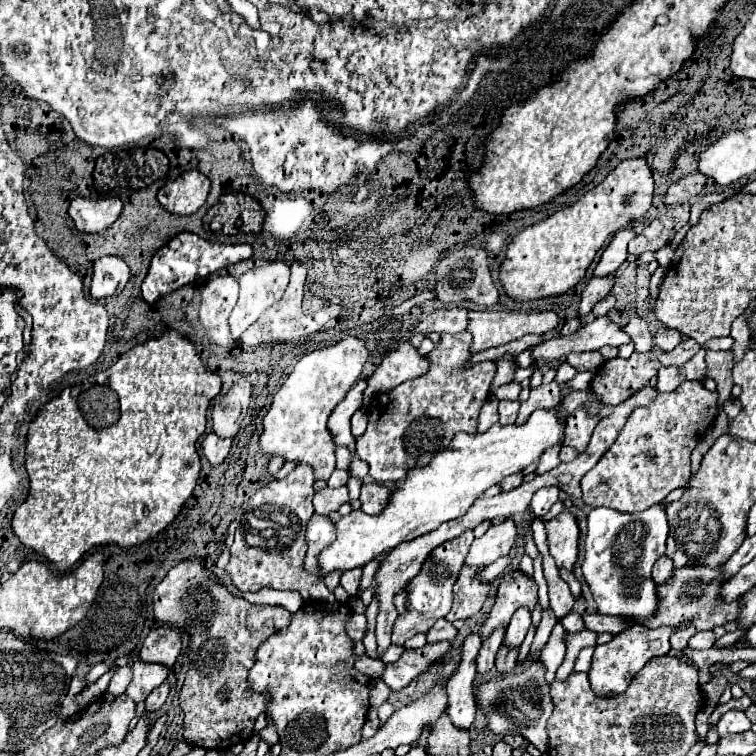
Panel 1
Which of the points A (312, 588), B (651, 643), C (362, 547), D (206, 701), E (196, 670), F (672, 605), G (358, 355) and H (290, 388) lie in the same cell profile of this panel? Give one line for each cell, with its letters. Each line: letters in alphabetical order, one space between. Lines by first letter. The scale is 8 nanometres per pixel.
A
B
C
D E
F
G H

